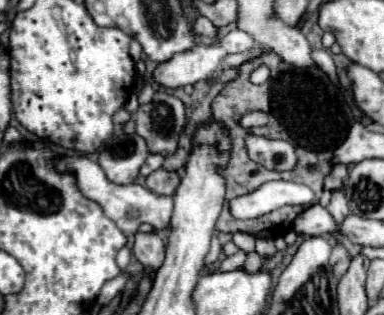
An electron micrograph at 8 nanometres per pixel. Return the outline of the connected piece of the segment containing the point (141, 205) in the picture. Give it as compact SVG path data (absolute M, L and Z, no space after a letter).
M61 154L61 156L53 158L53 166L55 166L57 172L73 174L79 192L85 198L97 202L103 208L105 216L111 218L121 228L121 232L125 236L133 236L137 232L139 224L143 224L143 222L153 224L155 230L163 230L163 228L169 226L169 220L171 220L171 198L169 196L155 196L149 188L145 188L145 186L141 186L137 182L133 182L133 184L115 184L115 182L107 180L103 168L95 160L91 160L87 156L65 156L65 154Z

